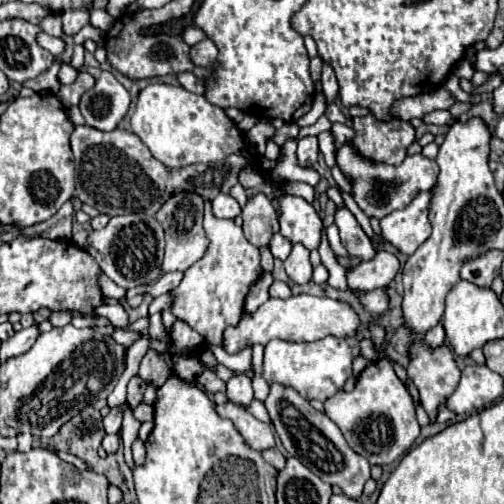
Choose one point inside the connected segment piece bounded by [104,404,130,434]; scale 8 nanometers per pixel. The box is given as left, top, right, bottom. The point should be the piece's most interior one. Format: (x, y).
(112, 422)

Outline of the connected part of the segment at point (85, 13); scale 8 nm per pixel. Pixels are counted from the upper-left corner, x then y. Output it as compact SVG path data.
M78 8L78 10L66 10L62 14L62 26L64 34L76 34L82 26L90 24L90 8Z

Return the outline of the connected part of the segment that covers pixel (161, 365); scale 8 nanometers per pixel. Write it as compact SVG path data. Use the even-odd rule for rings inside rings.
M148 350L146 356L140 362L140 372L138 376L148 384L148 386L160 386L166 378L168 378L170 370L164 362L164 358L160 358L160 354L156 350Z

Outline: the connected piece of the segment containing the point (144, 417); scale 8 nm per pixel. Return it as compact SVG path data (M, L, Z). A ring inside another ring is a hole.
M140 402L136 408L134 408L134 416L136 416L136 420L138 422L146 422L153 420L154 410L150 404L146 404L146 402Z

